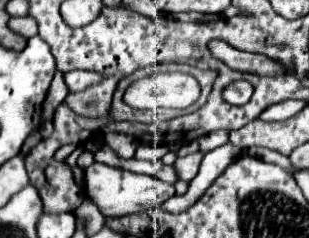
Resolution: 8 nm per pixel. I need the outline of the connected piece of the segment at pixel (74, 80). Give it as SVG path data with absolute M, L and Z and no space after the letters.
M72 70L72 72L66 72L64 74L64 82L68 86L70 92L76 92L76 90L84 90L86 86L98 82L102 76L96 74L96 72L86 72L86 70Z

